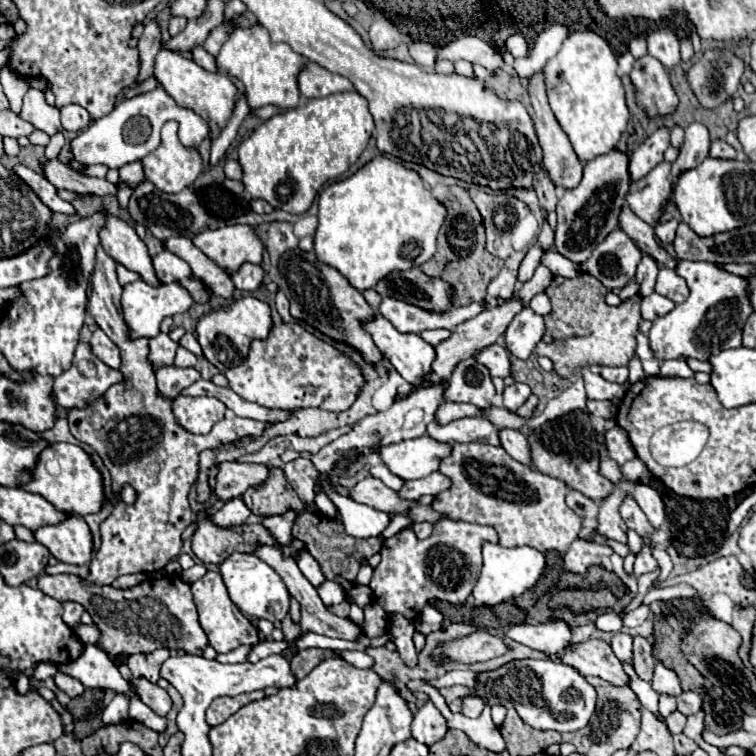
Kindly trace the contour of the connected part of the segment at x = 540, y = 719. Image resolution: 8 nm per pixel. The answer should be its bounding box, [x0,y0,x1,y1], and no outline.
[476,658,596,732]

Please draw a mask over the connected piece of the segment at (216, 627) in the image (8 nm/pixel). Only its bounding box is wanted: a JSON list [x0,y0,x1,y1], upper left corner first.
[192,572,258,652]

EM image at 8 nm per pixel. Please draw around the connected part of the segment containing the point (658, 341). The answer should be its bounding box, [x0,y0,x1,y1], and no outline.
[650,260,752,360]

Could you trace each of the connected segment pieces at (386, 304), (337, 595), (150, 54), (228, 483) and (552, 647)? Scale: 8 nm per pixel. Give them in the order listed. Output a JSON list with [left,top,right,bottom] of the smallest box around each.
[[380,298,468,334],[318,580,344,608],[138,20,162,82],[214,462,270,500],[502,618,572,654]]

